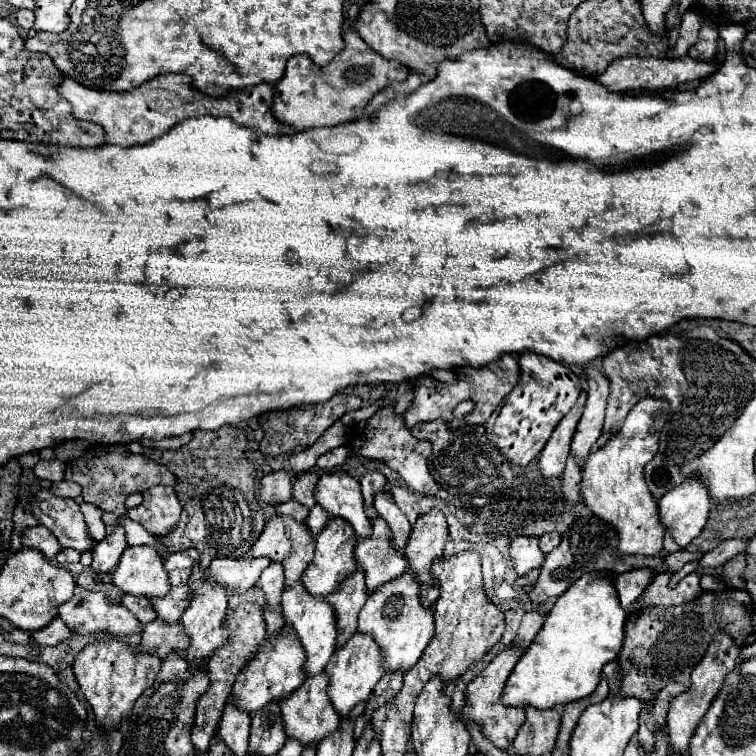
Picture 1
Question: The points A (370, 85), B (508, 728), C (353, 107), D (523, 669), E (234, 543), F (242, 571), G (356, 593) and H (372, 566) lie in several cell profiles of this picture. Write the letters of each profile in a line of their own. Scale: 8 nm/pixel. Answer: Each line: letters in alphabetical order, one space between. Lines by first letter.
A C
B
D
E
F
G
H

